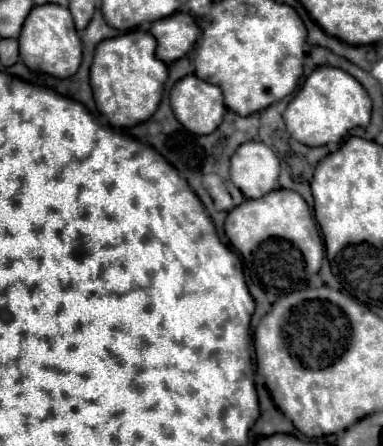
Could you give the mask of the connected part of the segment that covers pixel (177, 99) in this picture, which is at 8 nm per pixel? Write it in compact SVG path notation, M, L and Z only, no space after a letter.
M188 75L174 85L170 103L176 119L194 135L212 133L222 123L226 111L220 87L196 75Z

